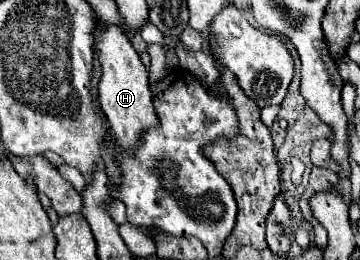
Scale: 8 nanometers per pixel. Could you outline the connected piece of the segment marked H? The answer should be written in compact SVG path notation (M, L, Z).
M96 19L94 29L94 49L98 53L98 63L102 67L100 83L98 83L98 99L100 107L112 127L112 133L124 151L134 151L140 139L140 133L158 125L156 113L152 107L152 93L148 85L148 71L142 65L136 49L130 39L124 35L118 25L100 25Z

